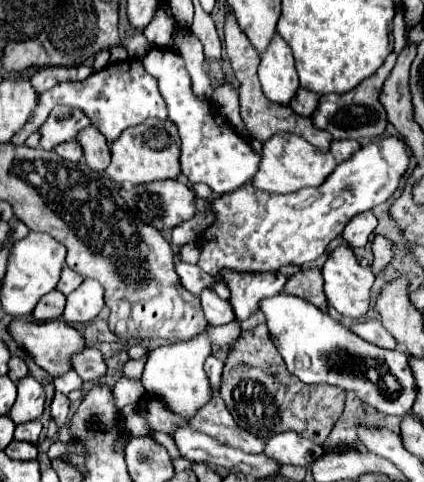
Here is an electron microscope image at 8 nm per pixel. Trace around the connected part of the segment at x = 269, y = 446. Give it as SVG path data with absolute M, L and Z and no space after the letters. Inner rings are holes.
M294 431L278 433L266 441L266 455L282 465L310 465L322 457L324 449Z

